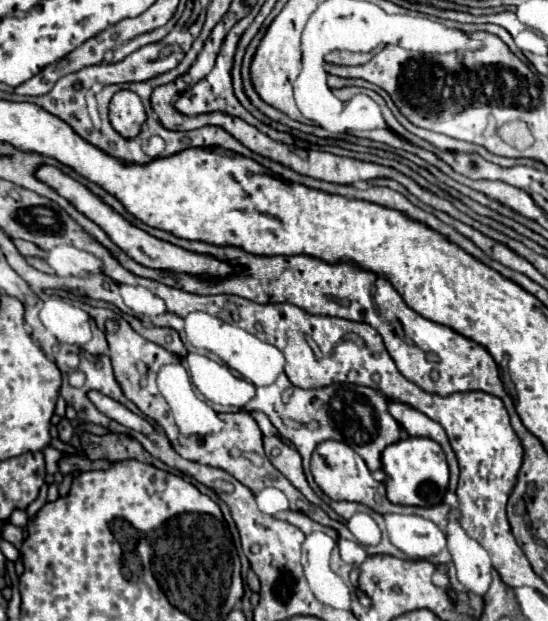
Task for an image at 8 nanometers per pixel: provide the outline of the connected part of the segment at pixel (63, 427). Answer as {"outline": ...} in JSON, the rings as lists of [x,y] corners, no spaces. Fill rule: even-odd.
{"outline":[[[65,417],[61,419],[60,423],[57,425],[57,429],[59,438],[65,443],[68,443],[74,435],[74,427]]]}

